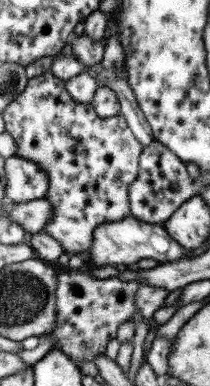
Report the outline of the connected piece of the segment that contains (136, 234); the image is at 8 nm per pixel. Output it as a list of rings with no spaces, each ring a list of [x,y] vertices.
[[[128,215],[119,221],[98,225],[93,230],[91,245],[87,248],[85,258],[92,260],[96,268],[112,264],[132,265],[140,258],[151,258],[159,265],[183,258],[184,254],[188,254],[189,251],[192,250],[172,240],[171,235],[163,229],[162,224],[148,224]]]

